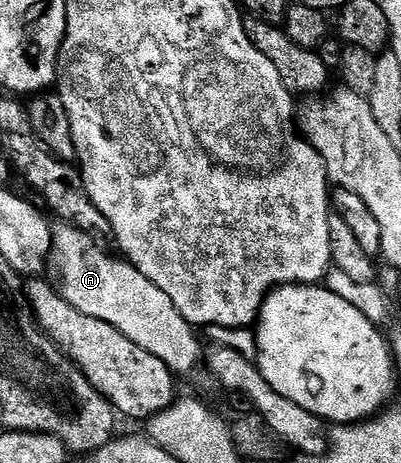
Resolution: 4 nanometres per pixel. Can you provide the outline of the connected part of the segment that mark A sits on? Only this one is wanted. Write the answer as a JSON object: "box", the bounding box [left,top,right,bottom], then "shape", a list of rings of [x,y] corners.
{"box":[49,224,202,376],"shape":[[[58,224],[53,227],[52,241],[50,243],[49,261],[52,263],[52,270],[58,273],[57,289],[62,298],[76,308],[76,312],[84,312],[84,316],[93,316],[95,320],[104,320],[104,324],[112,324],[116,332],[124,332],[132,344],[140,344],[144,352],[152,352],[175,375],[182,376],[189,370],[194,370],[198,366],[198,361],[202,358],[202,346],[198,343],[195,327],[190,325],[180,312],[176,312],[176,304],[166,295],[161,288],[156,288],[144,272],[140,272],[135,266],[126,261],[125,257],[117,256],[113,258],[104,247],[98,246],[99,239],[93,234],[87,234],[85,230],[77,230],[74,226]]]}

